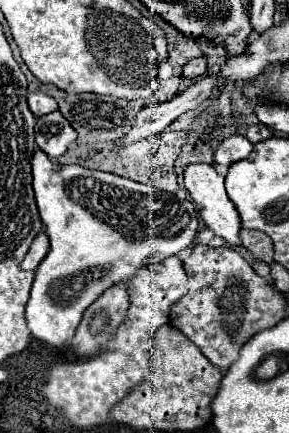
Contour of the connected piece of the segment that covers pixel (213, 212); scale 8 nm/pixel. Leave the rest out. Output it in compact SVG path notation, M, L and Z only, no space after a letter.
M189 165L185 169L185 189L189 191L193 203L199 207L199 215L205 221L205 225L221 239L225 239L225 243L229 247L239 247L239 233L241 233L241 221L239 221L239 213L235 209L235 205L231 205L227 193L225 193L225 185L223 185L223 177L217 175L217 171L213 169L213 165Z

